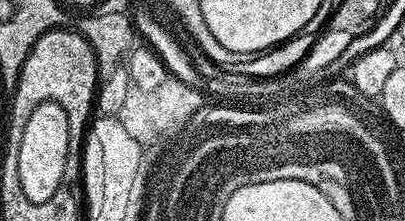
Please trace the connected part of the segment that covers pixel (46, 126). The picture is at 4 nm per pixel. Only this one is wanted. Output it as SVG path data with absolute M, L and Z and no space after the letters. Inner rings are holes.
M52 101L41 103L41 107L34 109L25 123L17 155L19 186L29 200L33 203L45 203L45 199L53 199L56 191L64 188L63 176L68 176L69 173L68 155L69 122L64 108Z

